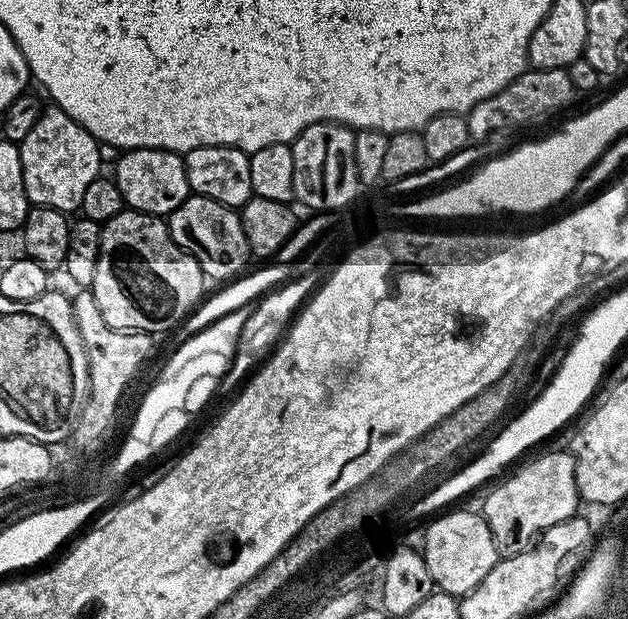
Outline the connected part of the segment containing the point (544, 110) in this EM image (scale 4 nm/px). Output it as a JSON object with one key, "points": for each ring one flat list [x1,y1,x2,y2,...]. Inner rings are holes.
{"points":[[526,69,507,88,503,88,495,96,487,96,479,104,475,104,467,112,470,139,485,138,496,130,517,130,520,126,529,126,556,110,561,110,575,97,568,69,535,70]]}

